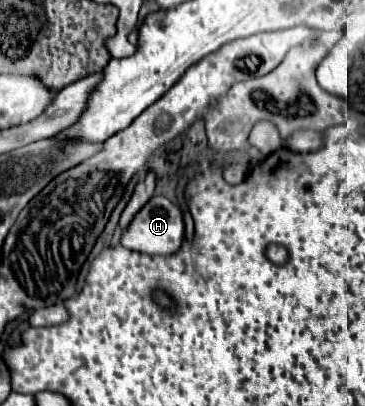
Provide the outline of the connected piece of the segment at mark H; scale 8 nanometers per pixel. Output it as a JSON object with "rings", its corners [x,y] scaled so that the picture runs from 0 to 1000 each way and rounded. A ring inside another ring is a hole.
{"rings":[[[416,483],[411,498],[389,507],[389,517],[362,537],[351,562],[334,571],[329,601],[340,611],[395,626],[477,626],[493,616],[499,591],[504,591],[504,542],[493,512],[449,483]]]}

